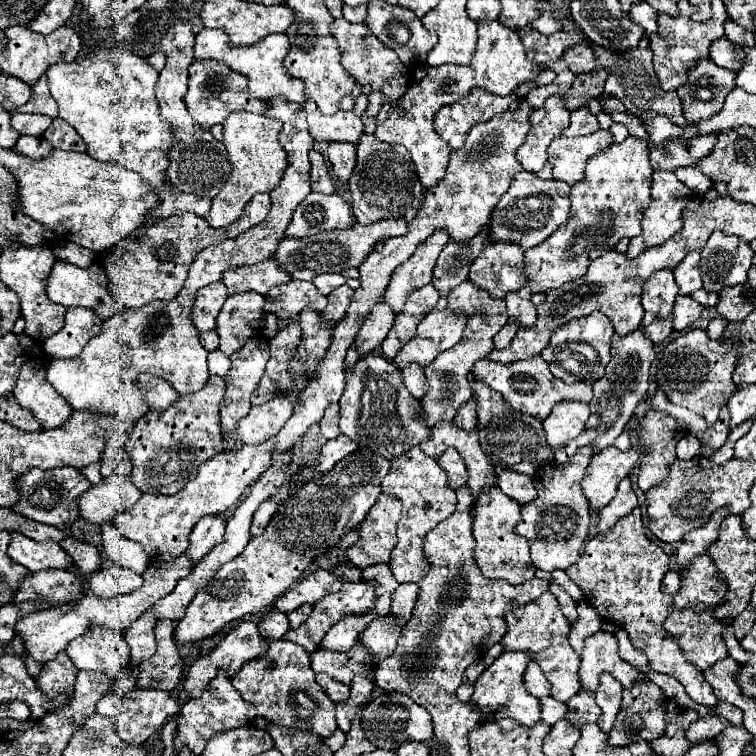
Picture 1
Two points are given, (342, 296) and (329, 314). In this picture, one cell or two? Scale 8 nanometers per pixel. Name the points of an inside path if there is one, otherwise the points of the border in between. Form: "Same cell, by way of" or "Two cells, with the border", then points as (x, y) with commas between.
Same cell, by way of (341, 308)

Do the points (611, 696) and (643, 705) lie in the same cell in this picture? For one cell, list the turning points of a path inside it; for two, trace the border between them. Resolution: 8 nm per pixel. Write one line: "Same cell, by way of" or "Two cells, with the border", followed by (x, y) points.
Two cells, with the border (608, 733), (613, 729), (613, 724), (615, 723), (619, 710), (621, 709), (622, 693), (624, 689)

